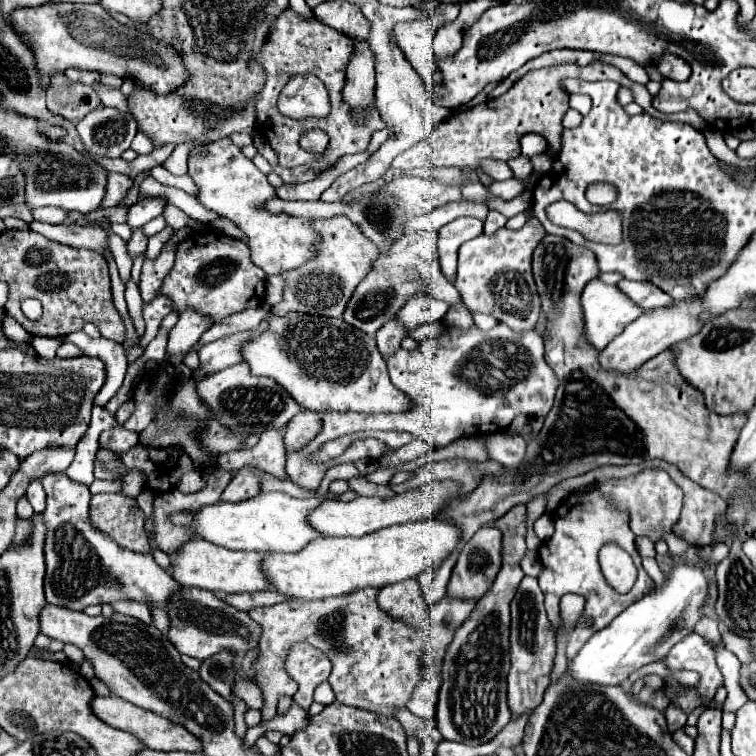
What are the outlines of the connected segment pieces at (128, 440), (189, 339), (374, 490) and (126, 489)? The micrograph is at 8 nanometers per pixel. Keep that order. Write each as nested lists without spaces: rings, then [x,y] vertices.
[[[113,427],[111,431],[103,431],[103,435],[99,437],[99,445],[109,451],[127,451],[137,443],[139,443],[139,433],[127,431],[125,427]]]
[[[183,311],[183,315],[179,315],[177,325],[169,333],[167,353],[169,355],[185,353],[191,345],[195,345],[199,341],[199,337],[209,327],[211,327],[211,323],[207,323],[207,315],[199,315],[197,311]]]
[[[357,475],[357,477],[351,477],[347,479],[347,485],[351,491],[355,491],[357,495],[367,495],[367,497],[393,497],[393,491],[387,489],[385,485],[375,485],[371,481],[367,481],[365,477]]]
[[[129,473],[125,477],[121,477],[121,495],[125,497],[131,497],[131,499],[137,499],[139,491],[141,491],[141,485],[143,485],[143,479],[137,475],[137,473]]]

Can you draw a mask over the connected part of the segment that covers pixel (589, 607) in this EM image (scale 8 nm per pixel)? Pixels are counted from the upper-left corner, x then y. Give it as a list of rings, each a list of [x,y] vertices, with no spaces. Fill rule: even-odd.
[[[597,487],[571,491],[569,497],[565,499],[565,503],[553,511],[553,521],[555,521],[553,537],[547,539],[545,543],[541,543],[541,547],[539,547],[539,561],[543,565],[543,569],[539,573],[539,587],[545,595],[545,611],[547,611],[547,617],[551,619],[551,627],[553,627],[555,635],[563,629],[563,619],[559,615],[561,595],[577,593],[577,595],[585,597],[585,609],[581,613],[581,617],[573,623],[573,629],[567,633],[565,655],[567,655],[567,659],[573,659],[595,631],[607,627],[619,615],[619,609],[627,609],[631,603],[645,597],[655,587],[655,583],[641,565],[641,557],[635,547],[635,535],[629,529],[627,511],[615,507],[615,503],[611,503],[611,499],[607,495],[603,495]],[[605,541],[615,541],[619,547],[629,551],[629,555],[635,561],[639,575],[637,575],[633,589],[627,593],[617,593],[605,581],[605,577],[601,573],[601,567],[597,563],[597,553],[605,545]]]

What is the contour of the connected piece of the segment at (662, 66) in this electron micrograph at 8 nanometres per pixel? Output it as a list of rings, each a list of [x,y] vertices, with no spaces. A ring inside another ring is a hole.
[[[663,55],[657,59],[657,67],[663,77],[673,81],[687,81],[691,75],[691,67],[677,55]]]

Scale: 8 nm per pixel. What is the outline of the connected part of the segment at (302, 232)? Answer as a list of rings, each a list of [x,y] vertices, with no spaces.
[[[219,139],[203,147],[201,153],[191,153],[188,174],[197,183],[197,199],[211,211],[233,219],[249,235],[251,259],[267,275],[277,275],[279,271],[295,269],[315,255],[317,235],[311,229],[309,219],[291,215],[269,215],[255,209],[259,203],[275,197],[275,189],[269,185],[267,175],[261,173],[251,159],[247,159],[241,149],[229,139]]]

